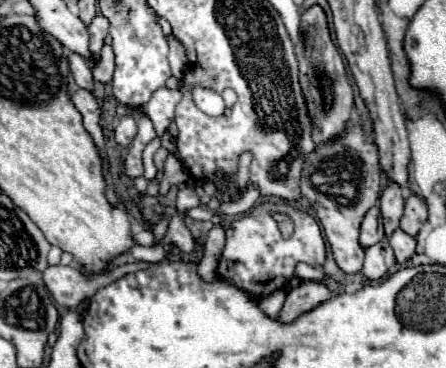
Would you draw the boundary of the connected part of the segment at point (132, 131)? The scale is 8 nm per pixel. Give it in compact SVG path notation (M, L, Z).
M123 115L115 127L115 141L121 145L121 147L127 147L135 135L137 135L137 123L135 123L135 117L133 115Z

